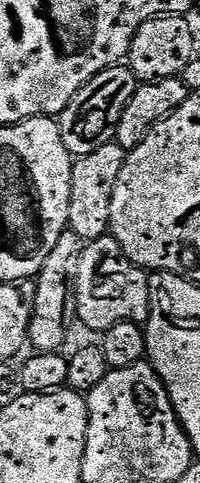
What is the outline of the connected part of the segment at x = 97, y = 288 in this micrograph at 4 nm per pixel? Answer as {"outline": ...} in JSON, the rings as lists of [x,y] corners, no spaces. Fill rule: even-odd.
{"outline":[[[112,236],[99,238],[82,251],[72,302],[78,305],[79,320],[90,330],[104,332],[121,322],[142,324],[150,316],[150,279],[147,271],[128,260],[117,240]]]}

